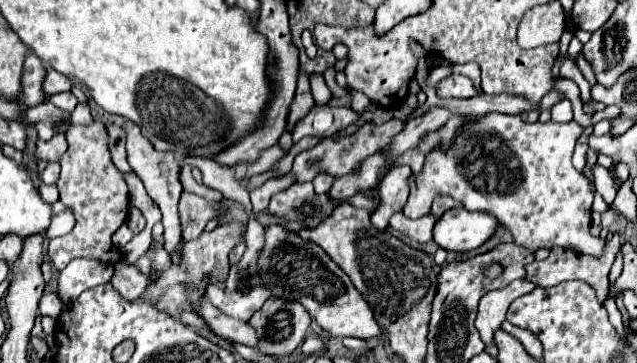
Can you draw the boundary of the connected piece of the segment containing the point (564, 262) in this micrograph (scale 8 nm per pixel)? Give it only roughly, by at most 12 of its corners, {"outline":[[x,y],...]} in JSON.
{"outline":[[620,237],[606,243],[602,257],[552,249],[532,263],[526,279],[558,285],[580,279],[598,301],[610,295],[608,273]]}

